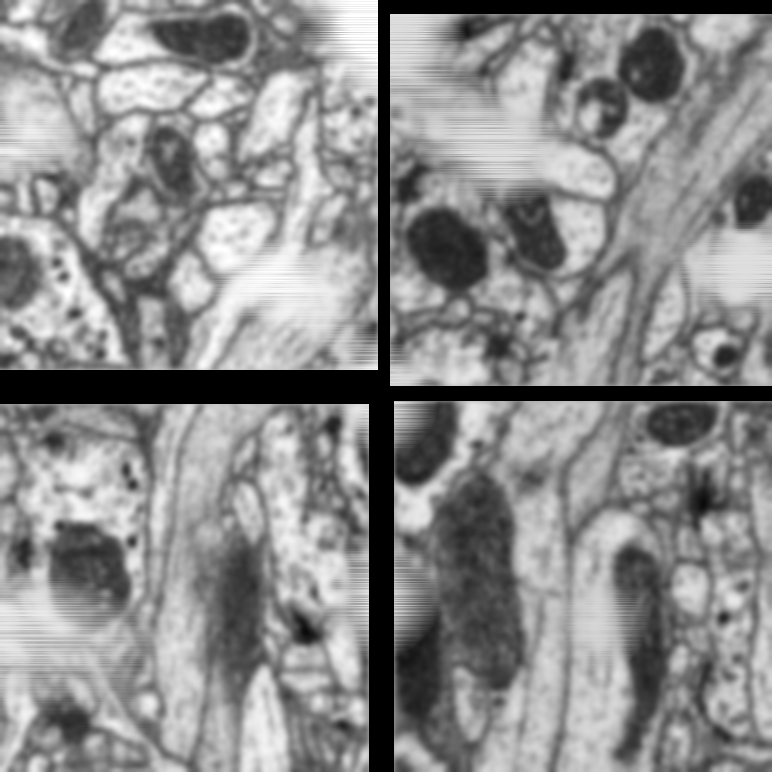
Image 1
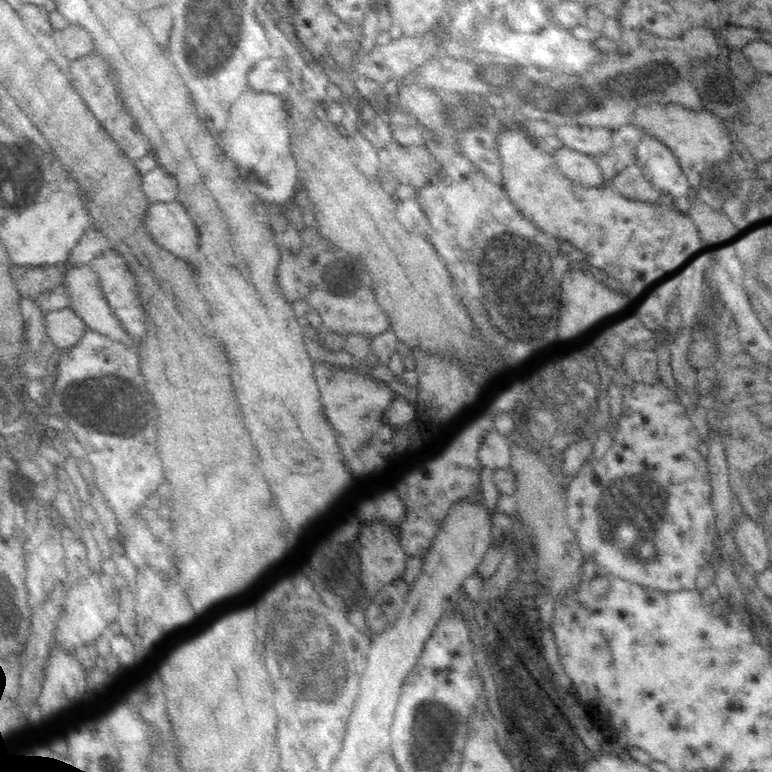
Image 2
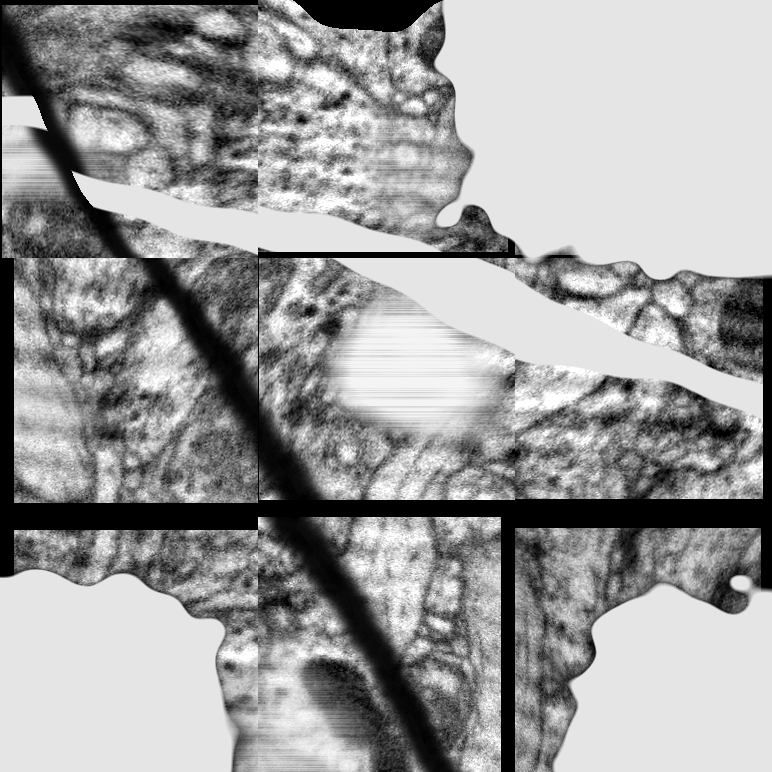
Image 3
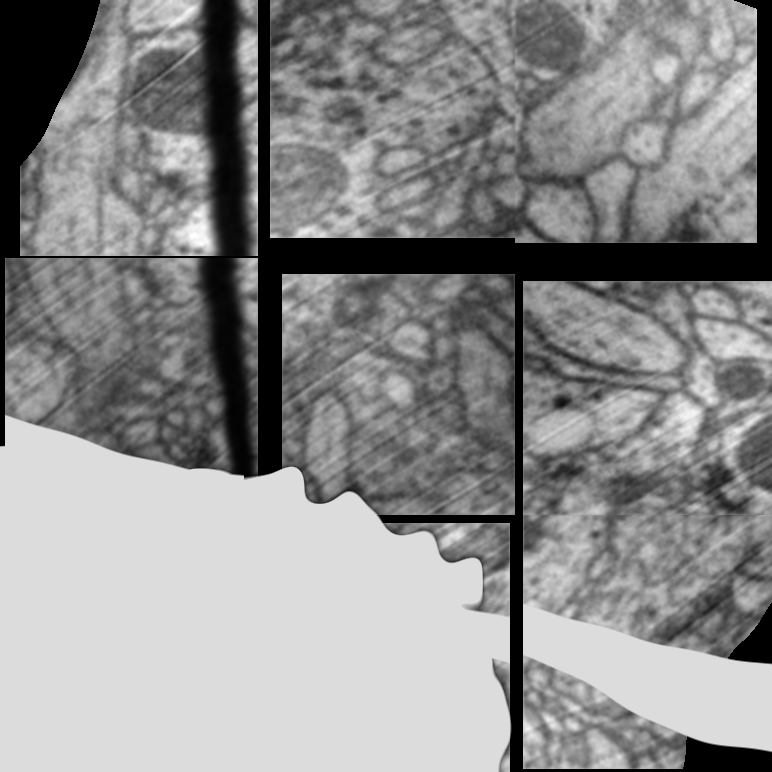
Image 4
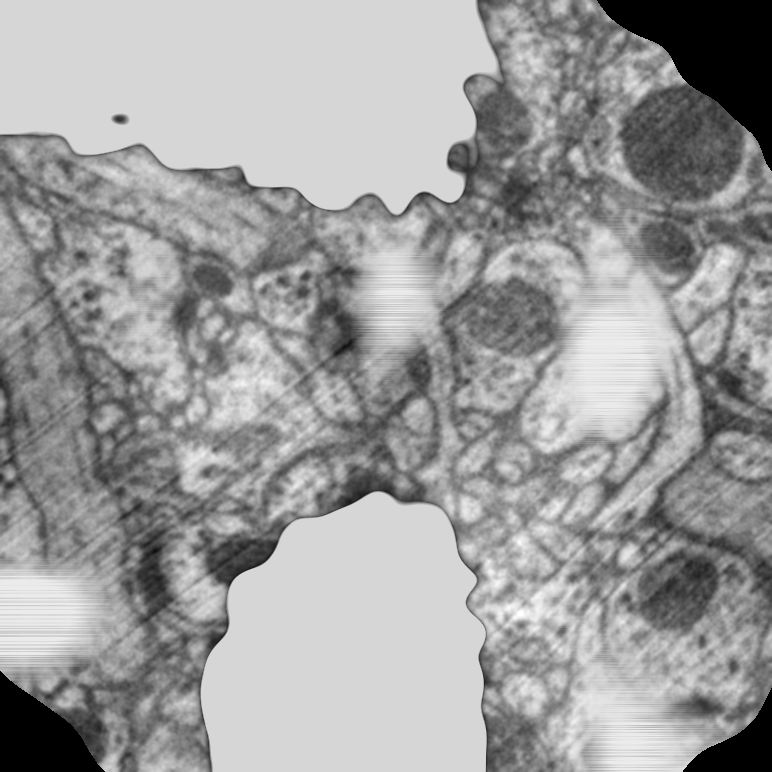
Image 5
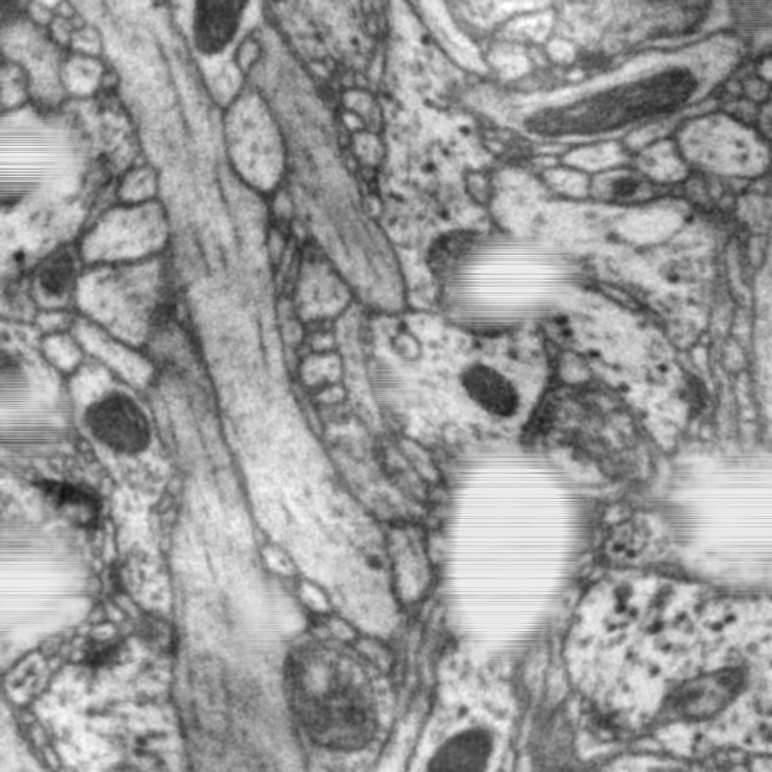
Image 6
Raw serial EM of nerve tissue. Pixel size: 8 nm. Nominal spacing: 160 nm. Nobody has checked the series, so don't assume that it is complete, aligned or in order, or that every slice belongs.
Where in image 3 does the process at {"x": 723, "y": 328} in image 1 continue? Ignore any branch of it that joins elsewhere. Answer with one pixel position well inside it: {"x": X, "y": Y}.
{"x": 672, "y": 296}

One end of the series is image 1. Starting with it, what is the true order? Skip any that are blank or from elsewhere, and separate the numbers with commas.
1, 2, 6, 3, 4, 5

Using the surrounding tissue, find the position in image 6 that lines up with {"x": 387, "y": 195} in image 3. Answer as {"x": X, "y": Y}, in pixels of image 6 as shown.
{"x": 370, "y": 205}

